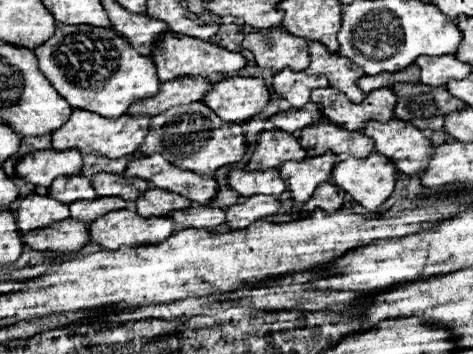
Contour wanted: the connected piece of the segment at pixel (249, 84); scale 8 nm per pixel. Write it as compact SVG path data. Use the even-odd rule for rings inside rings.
M230 76L214 80L202 102L226 122L246 122L270 104L270 92L262 78Z

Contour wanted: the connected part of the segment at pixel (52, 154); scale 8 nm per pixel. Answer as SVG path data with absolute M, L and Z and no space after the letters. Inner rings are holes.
M40 150L32 152L28 158L20 158L16 164L16 174L34 186L48 188L58 176L80 174L82 156L76 150Z

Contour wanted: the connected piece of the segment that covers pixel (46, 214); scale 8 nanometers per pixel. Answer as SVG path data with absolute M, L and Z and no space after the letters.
M28 196L20 200L18 206L18 216L16 216L16 224L18 230L22 234L30 232L30 230L38 230L38 228L46 228L48 224L60 222L70 218L70 210L66 204L52 200L50 196Z

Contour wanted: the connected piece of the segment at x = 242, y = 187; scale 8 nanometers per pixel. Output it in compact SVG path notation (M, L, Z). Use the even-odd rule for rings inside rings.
M234 168L226 174L226 178L228 178L228 186L236 190L240 196L254 196L254 194L280 196L286 190L286 184L280 178L278 170L250 172L250 170Z

